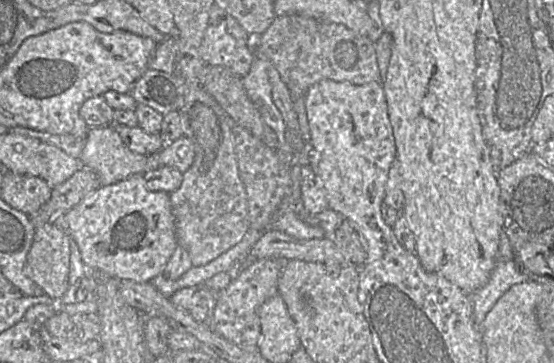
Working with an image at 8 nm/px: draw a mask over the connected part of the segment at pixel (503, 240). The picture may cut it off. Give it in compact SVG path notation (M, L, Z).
M502 229L498 252L490 277L483 287L470 295L474 322L480 328L480 333L482 322L497 300L513 285L528 280L528 277L519 270L513 248Z

